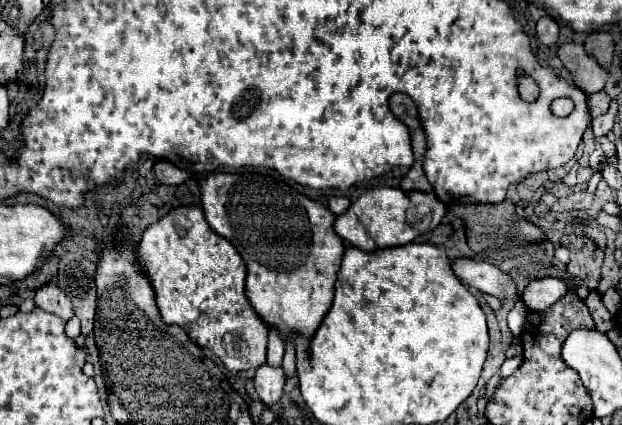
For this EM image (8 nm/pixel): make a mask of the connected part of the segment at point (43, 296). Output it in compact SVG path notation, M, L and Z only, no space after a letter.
M48 282L48 284L40 286L36 290L34 302L36 302L38 308L42 308L46 312L52 312L56 316L62 316L64 320L70 320L70 316L74 314L72 312L72 300L70 300L70 296L66 296L66 292L60 290L54 282Z

